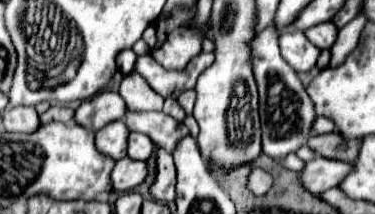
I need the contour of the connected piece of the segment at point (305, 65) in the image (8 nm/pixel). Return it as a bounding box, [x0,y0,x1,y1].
[279,30,319,72]

